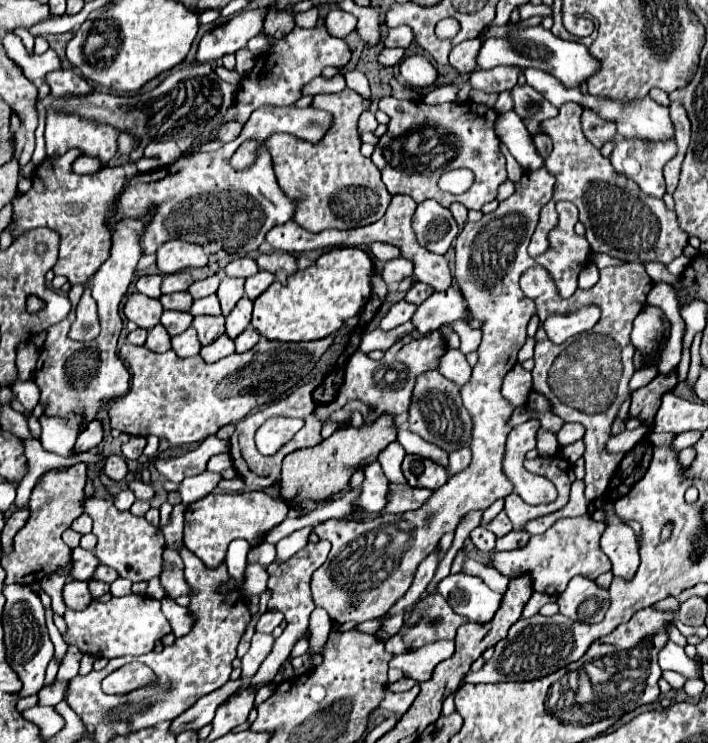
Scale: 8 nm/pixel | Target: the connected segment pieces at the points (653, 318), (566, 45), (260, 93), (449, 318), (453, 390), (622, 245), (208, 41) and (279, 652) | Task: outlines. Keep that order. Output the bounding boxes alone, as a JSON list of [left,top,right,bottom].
[[631,306,671,364],[477,26,601,88],[225,26,351,124],[411,288,471,334],[407,370,471,452],[527,104,689,264],[197,8,267,62],[251,540,331,690]]

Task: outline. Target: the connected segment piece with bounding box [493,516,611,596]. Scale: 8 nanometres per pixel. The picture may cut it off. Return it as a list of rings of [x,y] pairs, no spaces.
[[[589,516],[563,518],[555,522],[545,534],[531,536],[525,548],[517,548],[511,552],[495,552],[493,564],[507,578],[529,572],[533,578],[535,592],[555,596],[555,594],[561,594],[567,588],[567,582],[577,574],[595,580],[599,574],[611,570],[611,562],[599,546],[599,538],[605,528],[607,528],[605,522],[595,522]]]

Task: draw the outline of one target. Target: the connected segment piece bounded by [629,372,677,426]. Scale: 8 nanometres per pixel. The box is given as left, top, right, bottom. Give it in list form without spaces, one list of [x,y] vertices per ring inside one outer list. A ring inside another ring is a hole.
[[[671,372],[669,376],[659,374],[651,384],[647,384],[645,388],[639,388],[631,394],[631,408],[629,408],[629,418],[639,418],[643,426],[651,426],[659,402],[661,402],[661,394],[673,390],[677,384],[677,376],[675,372]]]

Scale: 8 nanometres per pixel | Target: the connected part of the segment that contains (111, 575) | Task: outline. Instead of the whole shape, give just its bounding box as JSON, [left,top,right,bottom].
[93,564,119,584]

